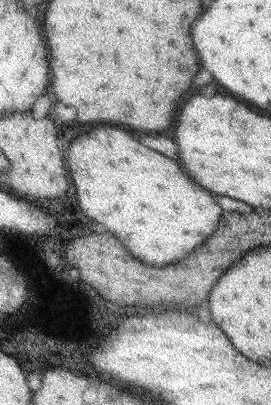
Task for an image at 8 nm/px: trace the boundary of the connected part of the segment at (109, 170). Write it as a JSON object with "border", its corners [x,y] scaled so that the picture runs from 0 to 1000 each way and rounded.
{"border":[[[376,309],[332,323],[325,333],[273,343],[251,363],[244,407],[258,417],[273,462],[288,467],[280,486],[303,526],[376,551],[406,575],[421,575],[450,595],[450,605],[502,640],[517,640],[539,654],[590,659],[679,642],[804,560],[823,521],[797,506],[797,491],[760,467],[694,442],[694,432],[649,398],[531,363],[472,323]]]}

